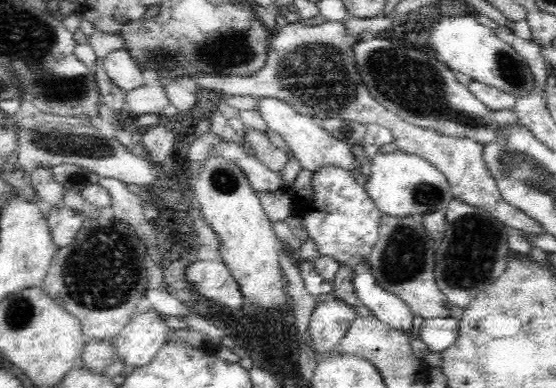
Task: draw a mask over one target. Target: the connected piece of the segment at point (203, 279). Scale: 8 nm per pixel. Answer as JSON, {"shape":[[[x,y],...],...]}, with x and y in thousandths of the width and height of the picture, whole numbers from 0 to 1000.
{"shape":[[[351,670],[336,686],[333,714],[345,747],[367,773],[390,778],[403,794],[430,794],[441,781],[430,729],[419,719],[401,670]]]}

